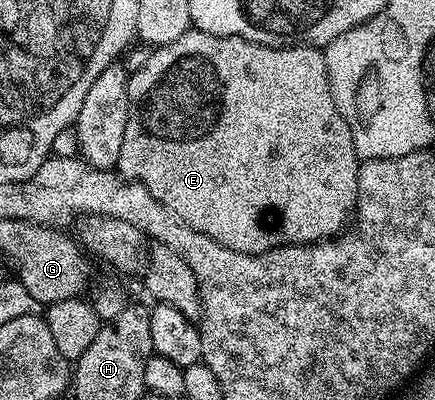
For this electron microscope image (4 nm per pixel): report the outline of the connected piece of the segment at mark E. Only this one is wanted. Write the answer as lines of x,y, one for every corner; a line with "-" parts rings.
190,29
183,33
183,37
179,37
179,41
171,41
148,53
150,55
142,61
141,68
130,74
127,85
129,116
123,129
123,145
119,149
116,165
116,170
124,178
142,183
151,197
171,209
171,213
175,213
191,229
211,237
211,241
227,249
235,249
235,253
258,255
284,243
319,243
322,239
334,238
350,222
357,206
359,156
353,144
351,129
339,113
335,97
331,97
324,50
304,45
268,47
234,35
212,35

